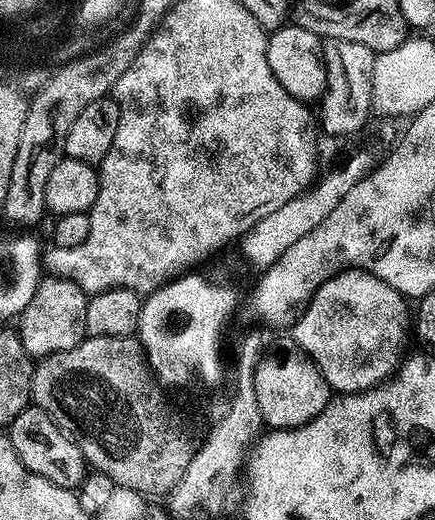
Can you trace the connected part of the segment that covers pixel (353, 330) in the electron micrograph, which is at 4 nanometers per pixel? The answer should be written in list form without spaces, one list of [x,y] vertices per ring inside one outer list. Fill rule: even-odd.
[[[341,271],[339,275],[324,281],[320,289],[316,289],[310,303],[294,322],[292,338],[300,345],[300,349],[304,349],[304,353],[308,353],[310,360],[320,369],[324,381],[328,381],[328,385],[335,392],[366,391],[389,379],[400,365],[406,331],[408,335],[406,306],[408,303],[403,295],[392,289],[392,285],[380,281],[380,277],[367,271]]]

